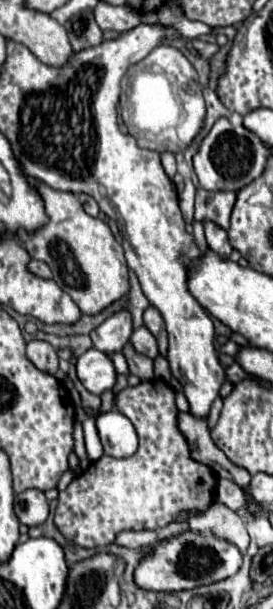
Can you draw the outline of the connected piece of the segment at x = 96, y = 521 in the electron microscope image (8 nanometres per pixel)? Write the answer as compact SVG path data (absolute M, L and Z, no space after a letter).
M163 379L141 381L137 387L125 387L125 389L117 395L115 407L117 407L125 417L129 417L129 421L133 423L133 427L135 427L135 431L137 431L137 435L139 435L139 449L137 449L137 453L131 455L131 457L127 457L127 459L113 459L113 457L105 455L105 459L99 459L99 461L91 463L81 475L77 475L77 477L71 481L71 485L69 485L65 491L59 493L59 505L57 505L57 509L55 509L55 525L57 525L57 529L63 533L63 537L67 537L71 543L75 543L75 545L79 545L79 547L87 547L87 549L107 547L109 543L115 541L117 533L121 533L121 531L125 531L125 529L131 529L131 531L143 531L143 529L159 531L159 529L167 527L167 525L173 523L173 521L175 521L175 523L183 523L183 521L187 521L187 519L191 519L191 517L195 517L195 515L203 515L203 513L213 505L213 499L215 499L217 475L213 473L213 469L211 469L209 465L205 465L205 463L201 463L201 461L195 461L195 459L191 457L189 441L185 439L185 435L181 433L181 429L179 429L179 425L177 425L177 415L179 415L179 411L177 411L177 405L175 405L175 391L173 391Z

